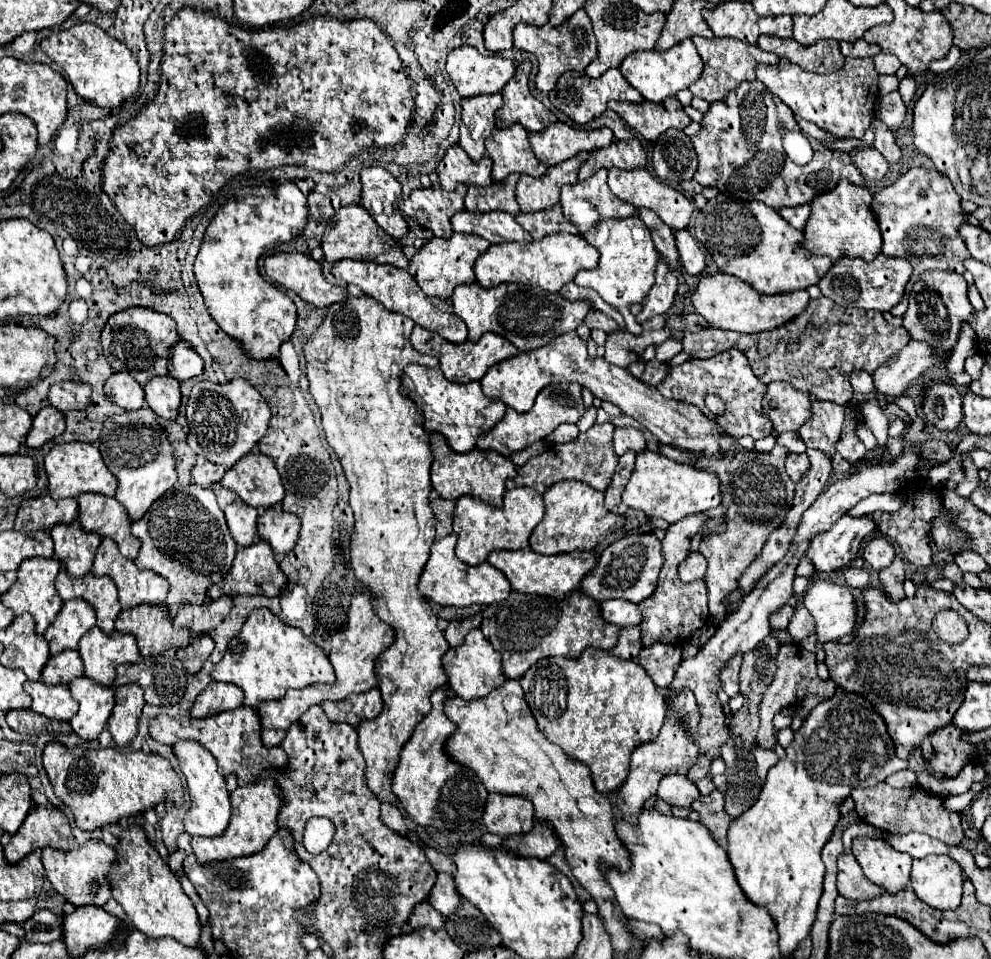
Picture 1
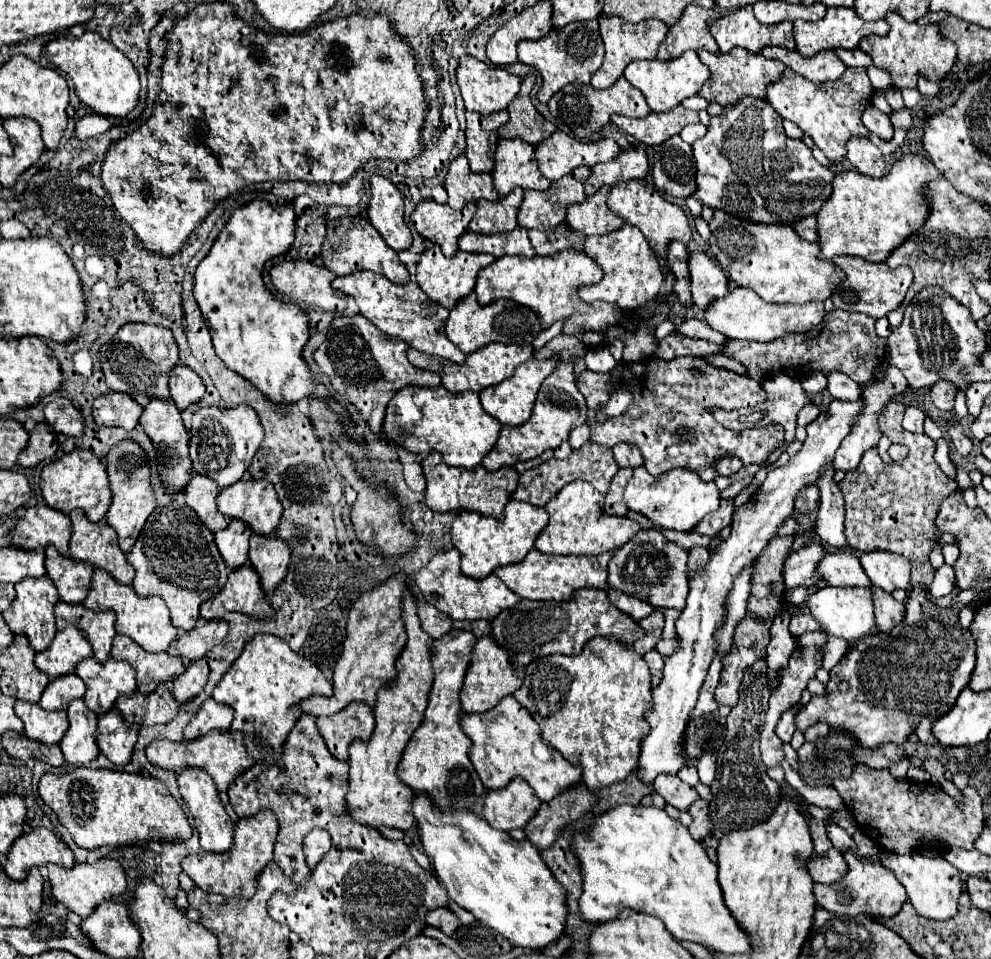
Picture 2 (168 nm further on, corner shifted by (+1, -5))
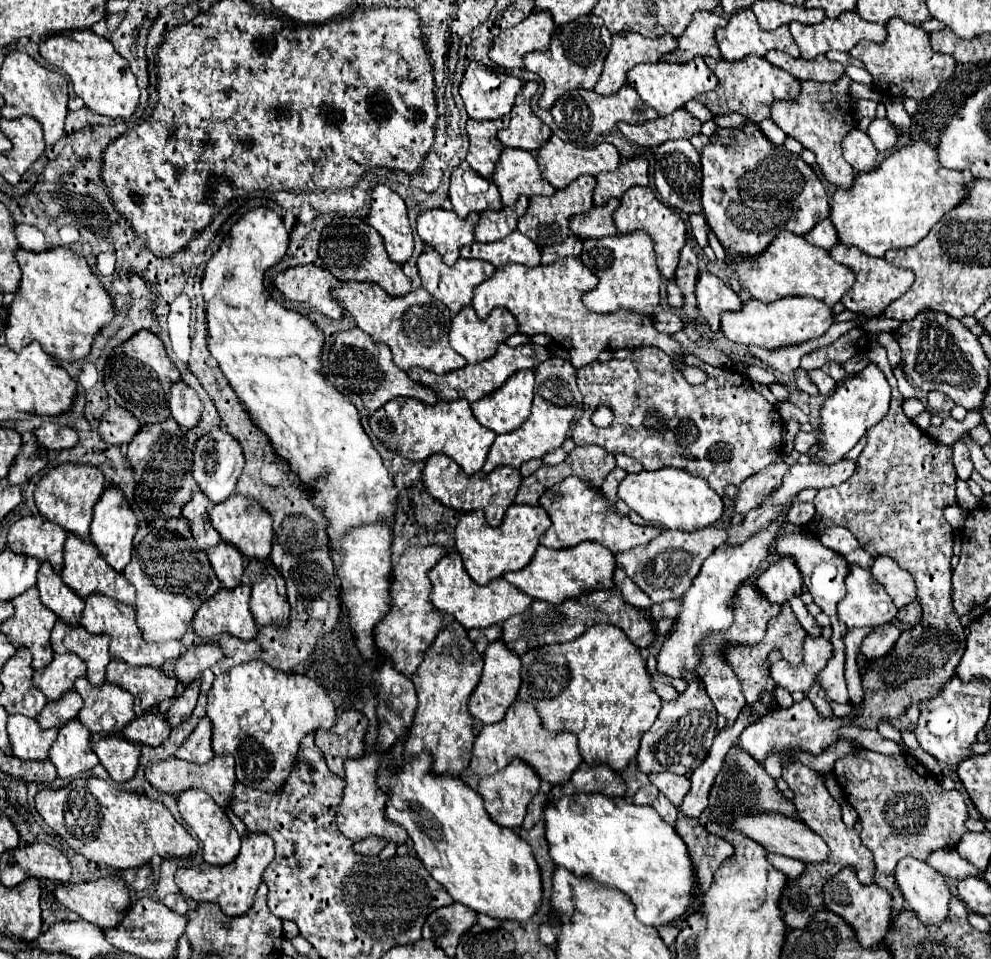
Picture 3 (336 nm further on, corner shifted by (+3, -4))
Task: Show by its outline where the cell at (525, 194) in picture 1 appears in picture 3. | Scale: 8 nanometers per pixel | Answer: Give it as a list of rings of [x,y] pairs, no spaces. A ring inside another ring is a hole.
[[[581,176],[575,182],[571,182],[567,188],[557,190],[551,198],[531,198],[527,214],[519,220],[517,230],[521,234],[525,234],[527,238],[531,238],[539,248],[553,246],[553,244],[559,244],[559,242],[567,240],[567,236],[569,236],[569,218],[577,216],[577,214],[587,214],[593,208],[591,196],[593,196],[595,186],[597,186],[597,182],[595,182],[593,176]]]

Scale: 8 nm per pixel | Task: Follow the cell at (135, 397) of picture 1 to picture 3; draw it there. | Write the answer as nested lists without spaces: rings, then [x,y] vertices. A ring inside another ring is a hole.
[[[109,408],[99,420],[99,436],[103,442],[113,446],[125,446],[139,432],[139,422],[123,408]]]

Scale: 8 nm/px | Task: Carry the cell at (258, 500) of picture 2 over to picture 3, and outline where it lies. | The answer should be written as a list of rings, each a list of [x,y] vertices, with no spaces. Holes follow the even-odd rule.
[[[233,494],[227,502],[221,502],[217,506],[211,508],[209,512],[213,528],[221,534],[221,540],[235,546],[247,560],[267,560],[271,554],[271,546],[273,546],[273,520],[269,518],[269,514],[257,506],[251,498],[243,498]]]

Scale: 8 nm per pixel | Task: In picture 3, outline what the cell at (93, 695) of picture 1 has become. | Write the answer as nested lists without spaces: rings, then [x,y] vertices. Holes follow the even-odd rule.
[[[79,720],[67,722],[67,726],[59,730],[59,736],[49,750],[49,760],[57,768],[57,778],[81,776],[99,764],[89,746],[89,730],[85,730]]]

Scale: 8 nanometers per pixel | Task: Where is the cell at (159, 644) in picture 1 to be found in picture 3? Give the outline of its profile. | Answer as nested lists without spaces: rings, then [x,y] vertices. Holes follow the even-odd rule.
[[[111,660],[107,666],[107,682],[127,690],[135,696],[135,714],[143,716],[147,710],[159,708],[161,702],[171,700],[177,690],[175,678],[165,676],[155,668],[131,668],[123,662]]]

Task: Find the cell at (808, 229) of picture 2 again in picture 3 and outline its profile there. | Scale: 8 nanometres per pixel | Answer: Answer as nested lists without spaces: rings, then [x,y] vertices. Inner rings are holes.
[[[827,218],[827,220],[819,222],[819,226],[815,226],[811,232],[807,232],[803,238],[813,246],[819,246],[823,250],[831,250],[831,246],[837,244],[837,230]]]

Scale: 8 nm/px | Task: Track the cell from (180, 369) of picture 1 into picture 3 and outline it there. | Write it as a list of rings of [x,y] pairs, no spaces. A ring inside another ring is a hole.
[[[177,382],[177,384],[171,386],[169,408],[171,408],[171,418],[183,430],[195,428],[199,418],[201,418],[201,412],[203,412],[203,404],[197,398],[197,392],[183,382]]]

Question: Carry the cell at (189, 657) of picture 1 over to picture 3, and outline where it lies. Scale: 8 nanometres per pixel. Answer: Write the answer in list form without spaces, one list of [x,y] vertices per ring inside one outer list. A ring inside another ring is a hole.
[[[199,680],[197,682],[191,682],[191,686],[187,686],[183,690],[183,694],[179,694],[173,702],[173,706],[169,708],[167,712],[167,722],[169,726],[179,726],[179,722],[183,722],[185,718],[191,716],[195,704],[197,704],[197,698],[199,698]]]

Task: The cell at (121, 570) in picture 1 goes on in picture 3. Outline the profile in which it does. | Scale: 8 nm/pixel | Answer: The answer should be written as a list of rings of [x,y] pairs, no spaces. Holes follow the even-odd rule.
[[[93,594],[91,598],[85,600],[85,610],[83,610],[83,618],[81,618],[81,626],[89,632],[89,634],[107,634],[111,638],[111,646],[109,646],[109,654],[113,660],[125,662],[133,668],[139,666],[151,666],[151,668],[161,668],[167,660],[175,660],[181,654],[181,644],[177,640],[171,642],[163,642],[163,644],[147,644],[137,628],[135,622],[135,610],[127,604],[115,602],[113,598],[107,598],[103,594]]]

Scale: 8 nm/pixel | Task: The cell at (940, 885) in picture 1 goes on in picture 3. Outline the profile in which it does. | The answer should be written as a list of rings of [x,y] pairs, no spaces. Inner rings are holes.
[[[903,858],[897,864],[895,880],[907,904],[923,924],[939,926],[947,918],[951,892],[945,878],[929,864],[915,858]]]

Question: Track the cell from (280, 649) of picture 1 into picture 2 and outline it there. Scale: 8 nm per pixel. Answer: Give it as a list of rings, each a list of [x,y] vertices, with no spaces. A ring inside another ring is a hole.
[[[259,633],[245,645],[243,653],[233,661],[231,669],[217,683],[217,687],[213,689],[213,699],[233,707],[235,719],[231,723],[231,731],[245,733],[245,745],[249,755],[257,763],[273,763],[279,759],[281,747],[289,731],[301,717],[301,713],[291,707],[313,693],[333,693],[333,685],[325,679],[321,669],[309,659],[297,655],[285,643],[285,639]]]

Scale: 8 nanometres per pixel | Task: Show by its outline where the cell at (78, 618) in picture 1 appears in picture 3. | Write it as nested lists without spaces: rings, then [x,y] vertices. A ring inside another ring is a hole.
[[[59,654],[45,670],[33,672],[33,684],[47,696],[49,702],[59,700],[73,688],[77,678],[85,676],[83,660],[77,654]]]

